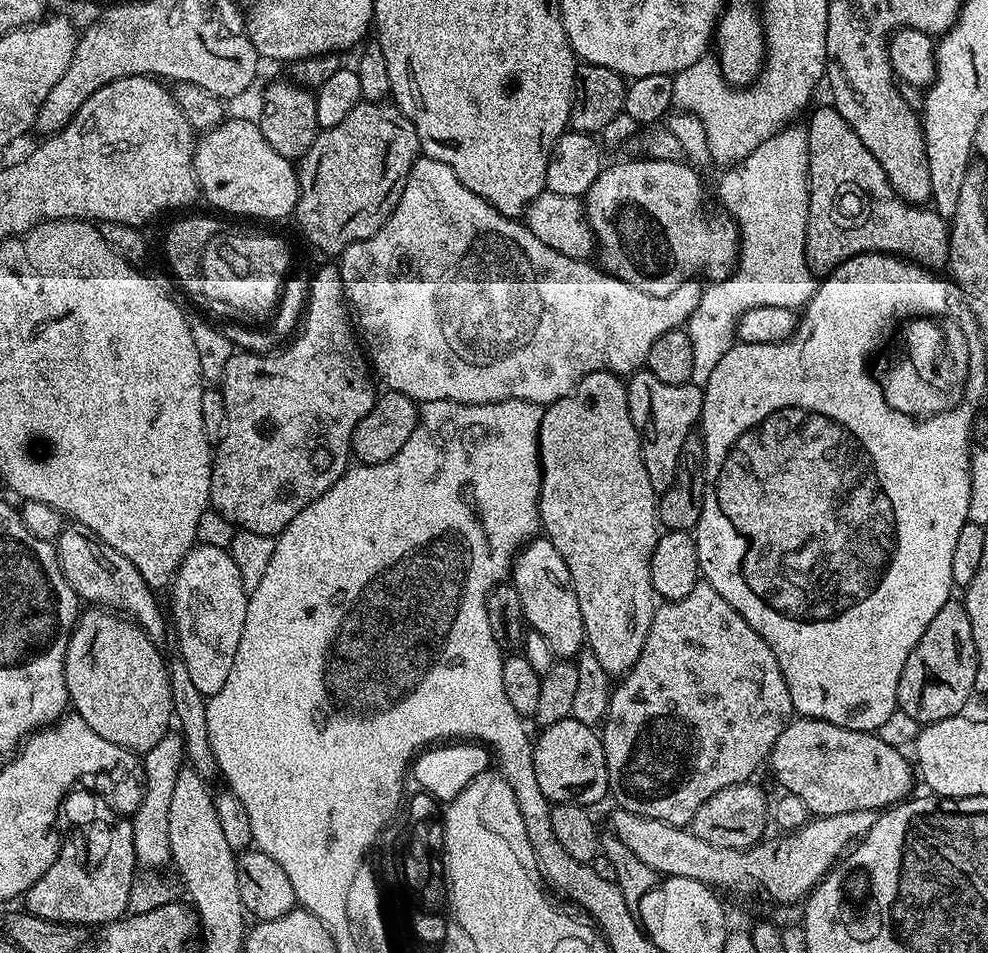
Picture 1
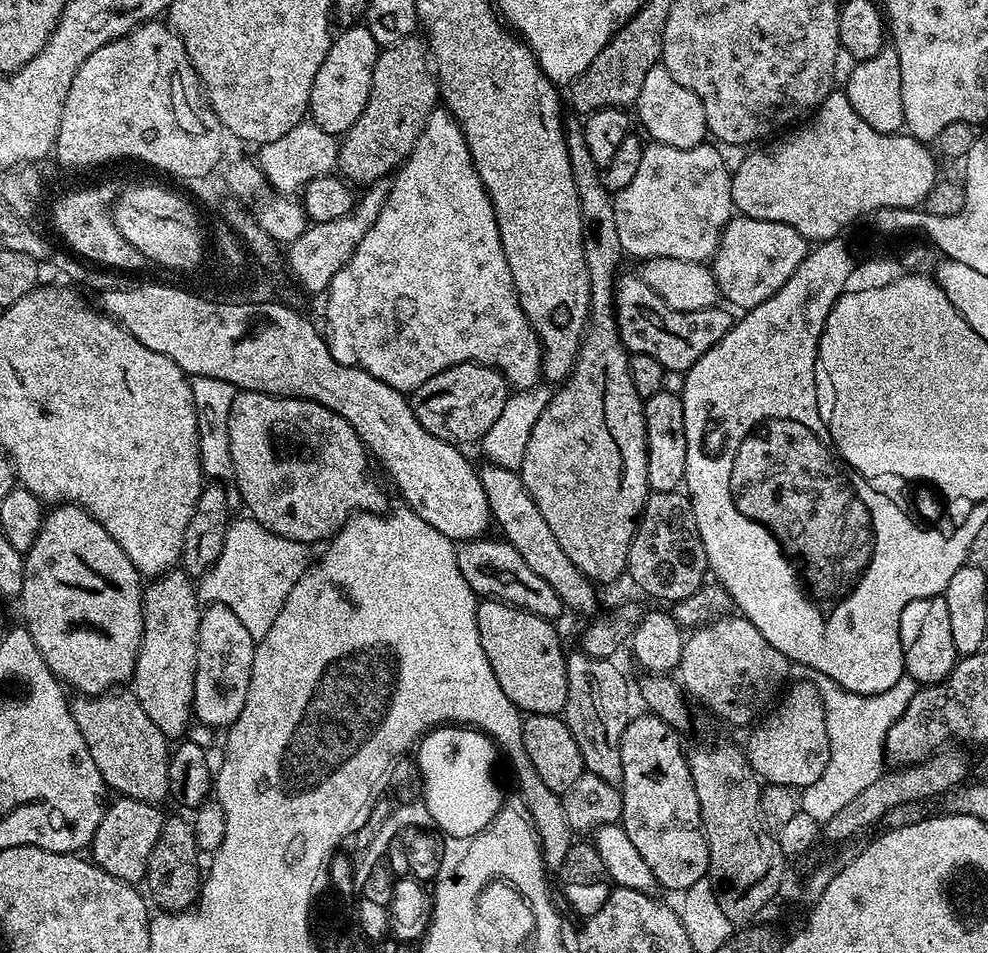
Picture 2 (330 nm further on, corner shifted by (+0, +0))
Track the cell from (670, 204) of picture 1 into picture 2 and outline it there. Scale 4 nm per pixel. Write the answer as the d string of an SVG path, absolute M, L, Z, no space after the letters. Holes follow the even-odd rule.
M736 214L720 235L720 246L710 261L710 269L717 280L721 297L728 299L727 303L733 309L747 310L778 294L809 251L809 241L798 234L798 230L782 222L755 220Z

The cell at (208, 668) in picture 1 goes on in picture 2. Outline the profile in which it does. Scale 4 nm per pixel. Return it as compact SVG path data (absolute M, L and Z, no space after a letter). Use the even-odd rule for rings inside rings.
M210 604L201 611L198 626L198 666L194 674L192 711L197 721L212 728L227 729L242 712L252 677L257 641L238 622L234 610L224 604Z

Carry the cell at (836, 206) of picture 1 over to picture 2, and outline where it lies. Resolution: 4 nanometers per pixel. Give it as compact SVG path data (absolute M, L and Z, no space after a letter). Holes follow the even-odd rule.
M843 90L832 91L820 107L811 113L810 119L812 121L809 124L796 126L801 128L793 127L789 136L781 135L776 138L781 140L773 139L768 142L773 144L765 143L760 146L765 148L752 150L757 152L750 153L734 168L732 207L739 215L755 220L782 222L798 230L798 234L802 234L809 242L823 242L837 239L861 218L867 218L883 208L916 208L923 205L926 194L930 194L936 185L937 157L930 151L929 145L907 134L874 130L874 126L862 122L862 118L854 114L854 106L850 106Z

